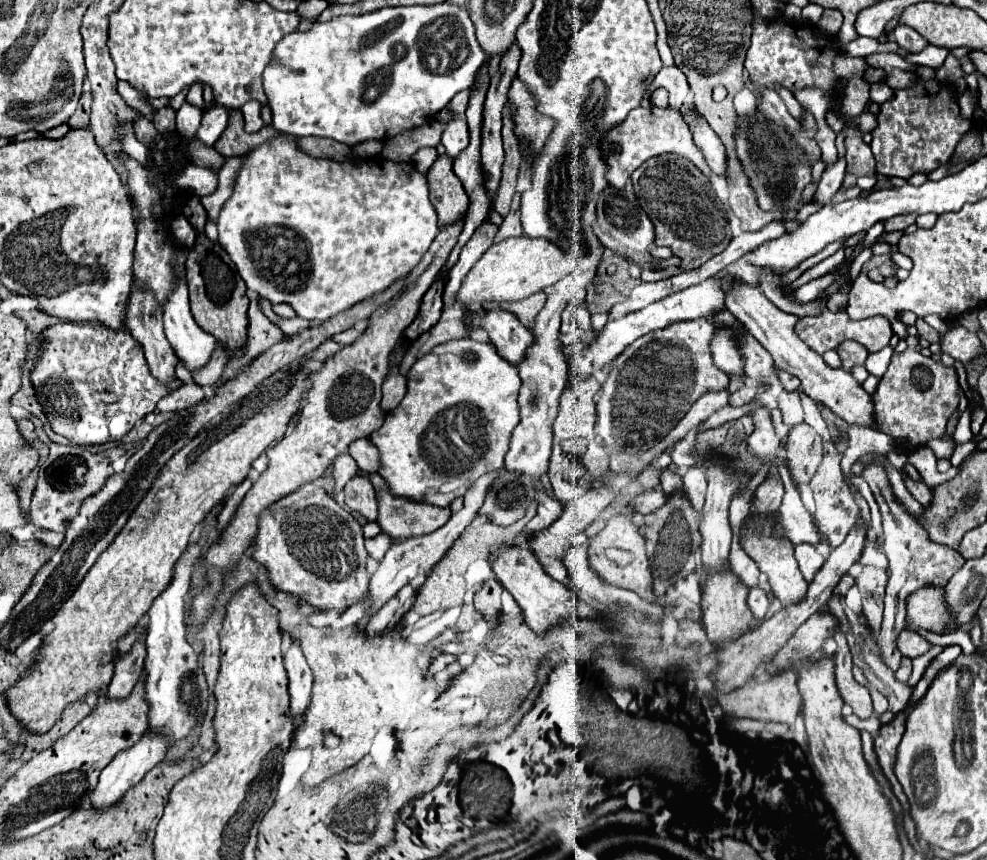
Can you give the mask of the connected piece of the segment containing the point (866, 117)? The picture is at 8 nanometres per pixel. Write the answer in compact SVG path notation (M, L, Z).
M870 112L860 114L856 120L858 120L858 130L860 130L862 134L872 132L872 130L876 128L876 116L874 116L874 114L870 114Z

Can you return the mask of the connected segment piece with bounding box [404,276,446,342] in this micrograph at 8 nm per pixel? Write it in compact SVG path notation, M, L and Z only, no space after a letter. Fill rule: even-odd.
M440 276L432 284L432 288L424 294L416 320L404 330L404 336L408 338L408 342L414 342L420 334L428 332L438 322L440 312L442 312L442 288L444 288L444 284L446 284L446 276Z

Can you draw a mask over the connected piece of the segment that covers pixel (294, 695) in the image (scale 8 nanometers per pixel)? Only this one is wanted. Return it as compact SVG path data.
M284 638L282 648L284 648L284 668L288 674L288 696L290 696L290 704L284 714L298 718L310 704L312 672L302 656L298 642Z

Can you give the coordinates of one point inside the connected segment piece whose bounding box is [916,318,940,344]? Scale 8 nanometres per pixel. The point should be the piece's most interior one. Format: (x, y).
(924, 330)

